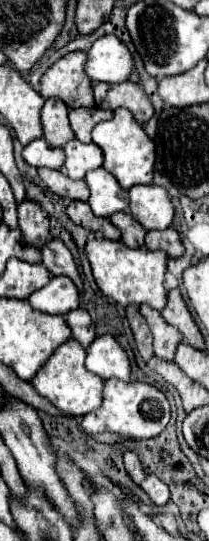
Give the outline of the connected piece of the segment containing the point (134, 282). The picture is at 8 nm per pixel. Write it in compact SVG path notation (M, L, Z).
M95 237L87 241L85 253L89 257L93 277L103 295L115 299L119 305L151 305L161 311L167 303L167 291L163 289L163 277L167 271L167 253L149 251L149 249L129 249L121 241L109 241L103 237Z

